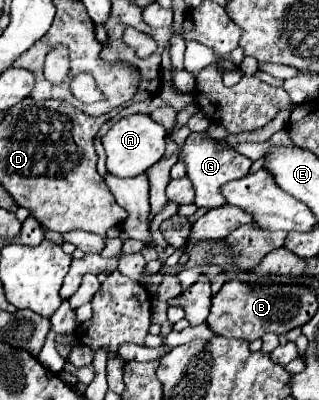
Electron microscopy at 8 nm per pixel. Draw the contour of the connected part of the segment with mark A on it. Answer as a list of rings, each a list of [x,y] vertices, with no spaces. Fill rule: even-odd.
[[[133,114],[133,116],[125,116],[125,118],[117,120],[107,130],[107,134],[101,138],[105,152],[107,152],[107,170],[119,178],[143,174],[149,166],[153,166],[155,162],[161,160],[161,156],[165,152],[165,134],[167,134],[167,130],[161,124],[157,124],[155,120],[151,120],[151,116]]]

